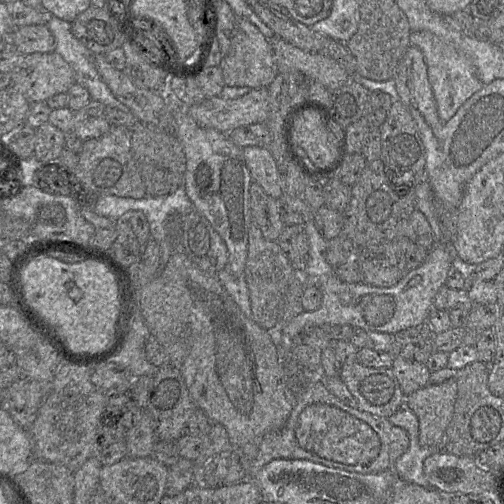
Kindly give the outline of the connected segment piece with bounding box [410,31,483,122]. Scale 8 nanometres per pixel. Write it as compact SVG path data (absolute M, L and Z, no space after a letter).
M411 31L410 44L418 47L424 55L438 115L442 121L446 122L472 95L483 87L483 84L478 79L472 62L454 46L444 42L431 32Z

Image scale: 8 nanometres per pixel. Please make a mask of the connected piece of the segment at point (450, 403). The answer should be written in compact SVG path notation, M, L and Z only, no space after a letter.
M454 378L436 385L428 384L405 397L405 402L418 418L418 442L421 446L438 446L452 419L456 397L457 382Z

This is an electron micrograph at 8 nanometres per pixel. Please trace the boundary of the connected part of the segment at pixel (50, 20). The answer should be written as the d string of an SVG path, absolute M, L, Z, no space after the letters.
M46 14L45 24L55 38L55 52L69 63L74 71L75 81L88 90L91 99L106 107L130 112L100 76L95 66L95 55L73 35L71 22Z

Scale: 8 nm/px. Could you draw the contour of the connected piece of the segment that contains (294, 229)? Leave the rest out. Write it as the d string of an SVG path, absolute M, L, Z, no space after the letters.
M286 225L276 243L287 256L294 271L305 270L309 257L309 243L304 225Z

